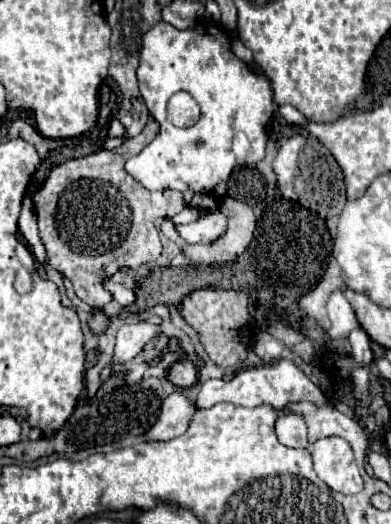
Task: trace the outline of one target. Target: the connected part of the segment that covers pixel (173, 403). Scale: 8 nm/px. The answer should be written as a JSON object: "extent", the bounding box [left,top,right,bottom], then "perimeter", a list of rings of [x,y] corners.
{"extent":[145,392,197,442],"perimeter":[[[179,392],[169,394],[161,404],[161,414],[159,414],[157,422],[153,424],[153,430],[149,430],[145,434],[145,442],[173,440],[173,438],[181,436],[187,430],[195,410],[197,410],[195,404],[189,402],[183,394],[179,394]]]}

